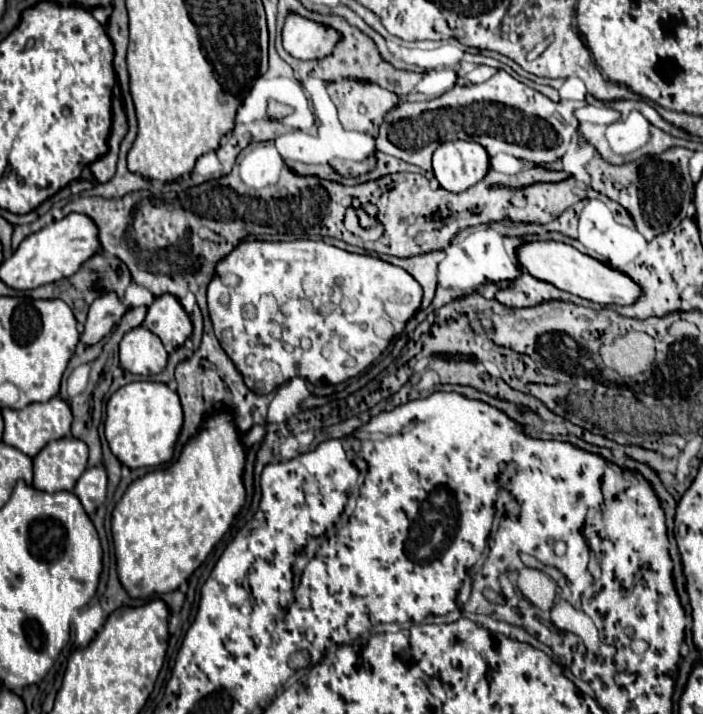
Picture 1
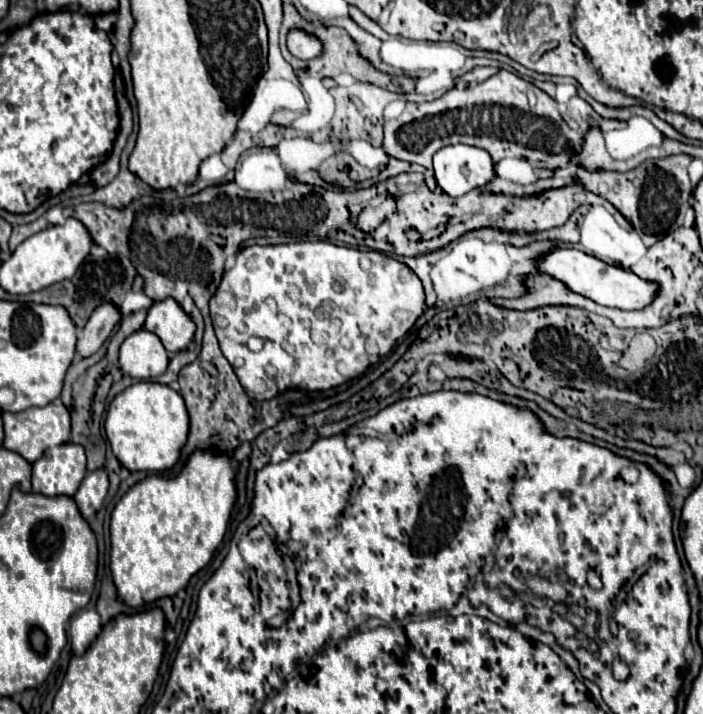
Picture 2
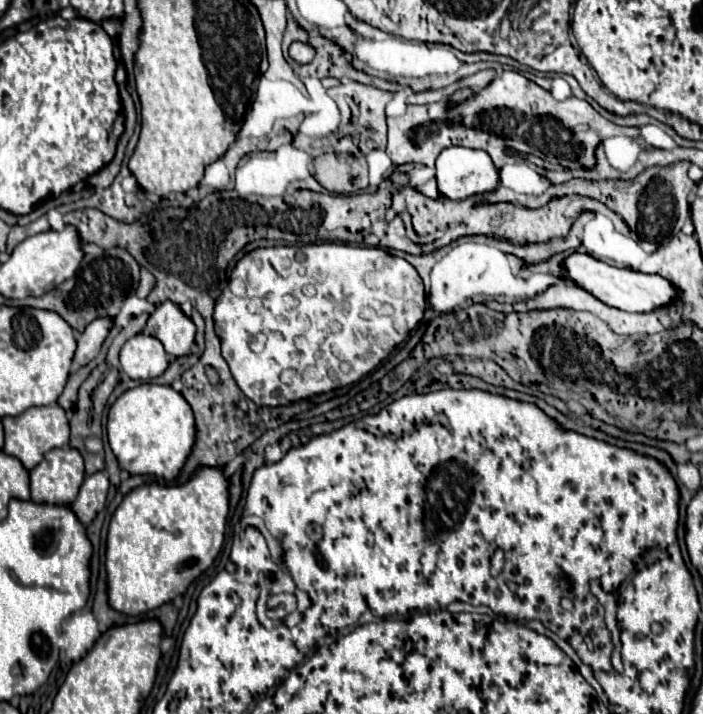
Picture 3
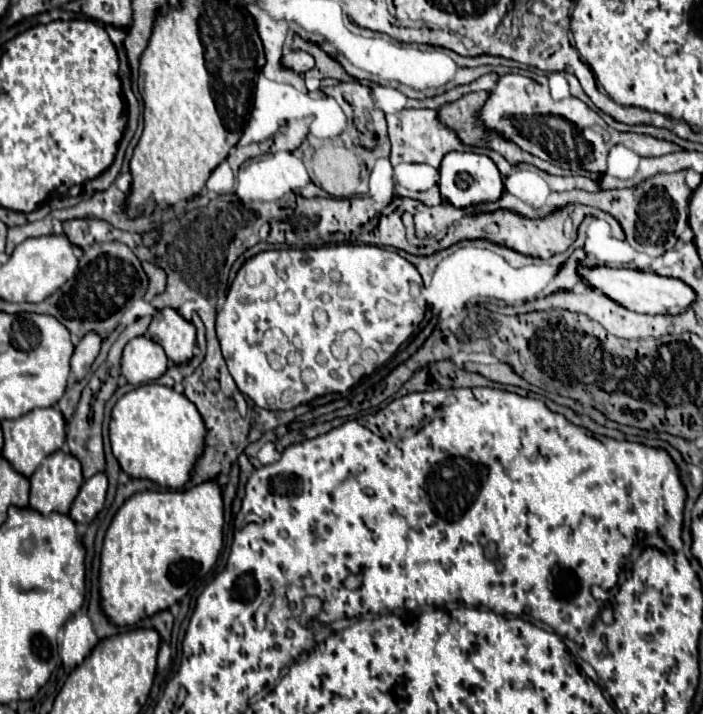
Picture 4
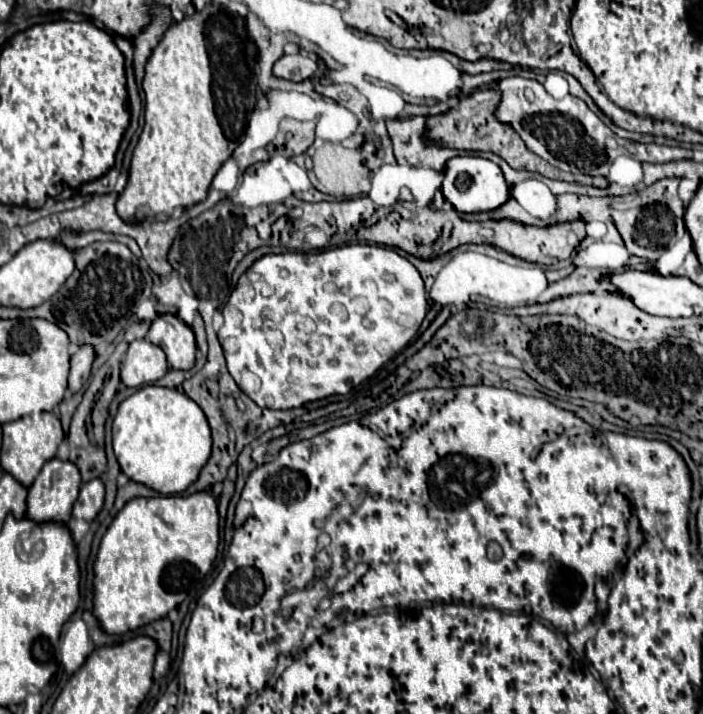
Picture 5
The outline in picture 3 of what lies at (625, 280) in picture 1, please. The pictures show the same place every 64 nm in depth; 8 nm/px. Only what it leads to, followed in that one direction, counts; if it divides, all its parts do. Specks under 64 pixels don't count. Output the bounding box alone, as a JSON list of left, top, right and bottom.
[560,252,678,312]

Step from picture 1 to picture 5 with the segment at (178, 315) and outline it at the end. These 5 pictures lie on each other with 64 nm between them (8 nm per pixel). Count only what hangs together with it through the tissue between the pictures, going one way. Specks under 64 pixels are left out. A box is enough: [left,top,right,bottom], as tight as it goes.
[146,314,196,370]

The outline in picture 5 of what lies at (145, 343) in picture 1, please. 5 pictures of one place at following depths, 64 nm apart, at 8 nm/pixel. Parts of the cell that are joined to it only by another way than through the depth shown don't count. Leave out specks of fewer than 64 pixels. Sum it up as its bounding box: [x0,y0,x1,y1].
[122,340,168,388]

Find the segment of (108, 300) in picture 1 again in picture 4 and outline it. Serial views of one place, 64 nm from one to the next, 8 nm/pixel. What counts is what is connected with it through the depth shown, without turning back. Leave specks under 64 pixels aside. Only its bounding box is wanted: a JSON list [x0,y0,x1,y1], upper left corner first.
[72,332,102,380]

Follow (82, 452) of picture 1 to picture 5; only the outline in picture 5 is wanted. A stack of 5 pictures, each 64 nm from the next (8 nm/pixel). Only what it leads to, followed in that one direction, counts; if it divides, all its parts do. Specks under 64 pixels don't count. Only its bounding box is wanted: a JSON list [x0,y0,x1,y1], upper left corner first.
[26,458,80,522]

